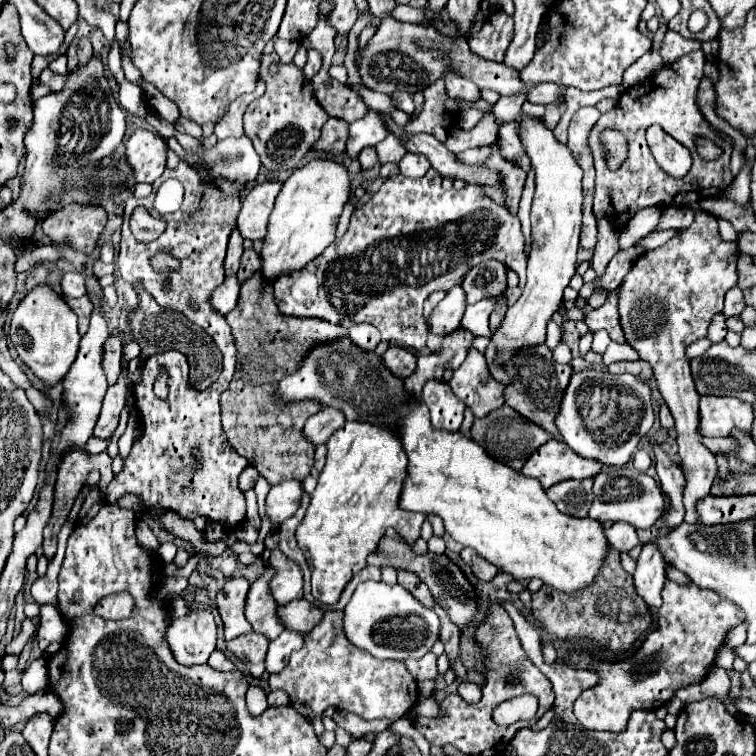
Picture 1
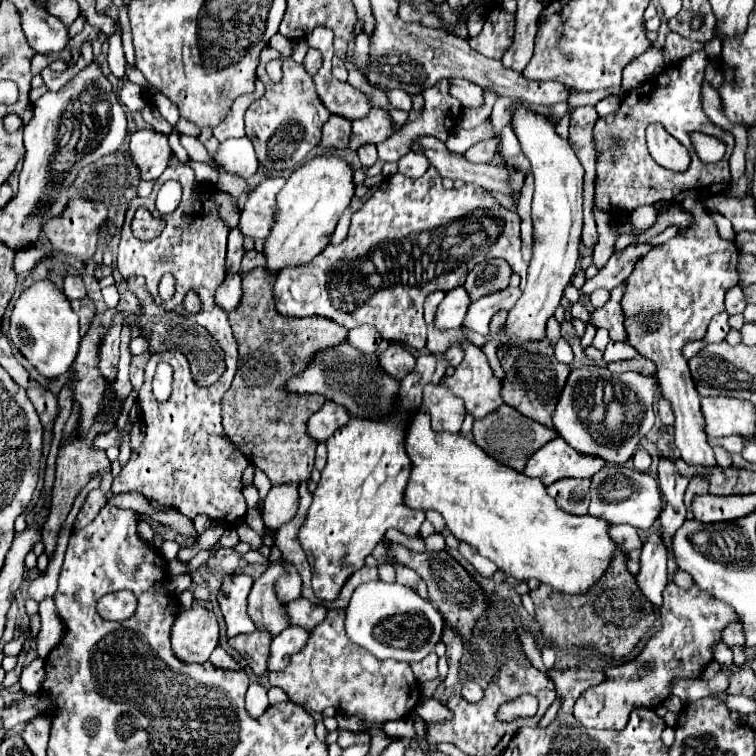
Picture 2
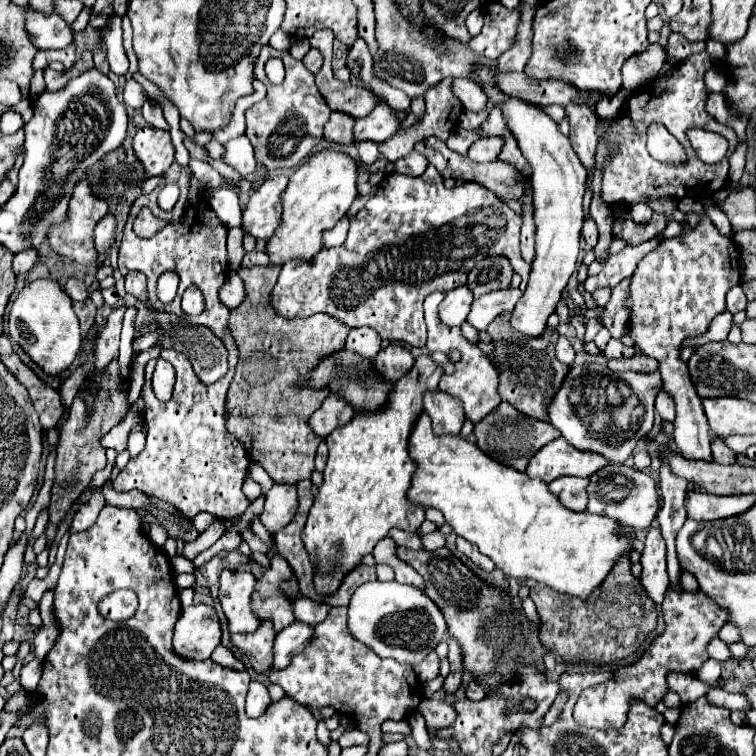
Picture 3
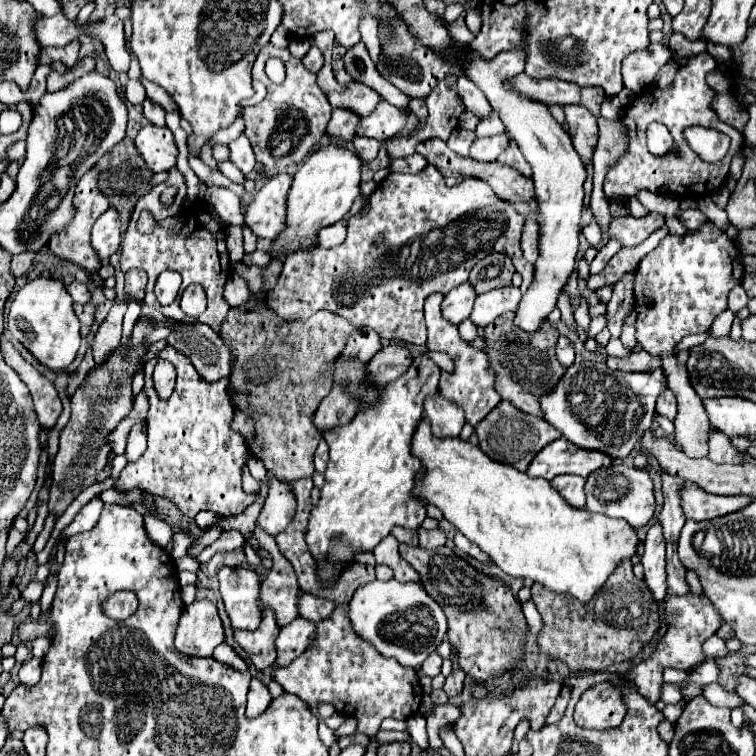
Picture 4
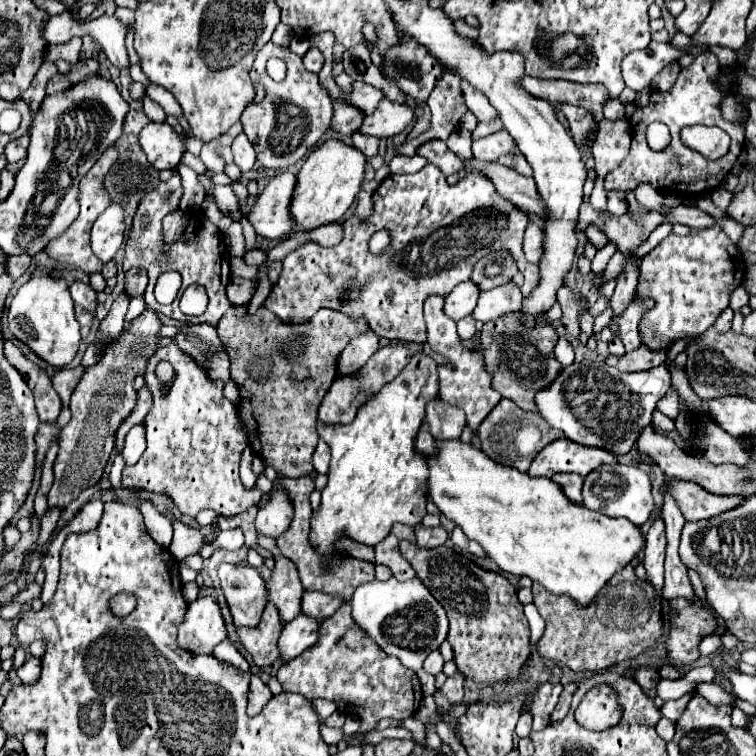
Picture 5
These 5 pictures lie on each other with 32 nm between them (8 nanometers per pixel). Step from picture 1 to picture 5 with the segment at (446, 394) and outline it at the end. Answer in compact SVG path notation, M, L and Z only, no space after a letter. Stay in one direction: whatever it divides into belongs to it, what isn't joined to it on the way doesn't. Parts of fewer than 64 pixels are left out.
M436 398L426 406L426 424L430 426L430 434L438 442L460 440L460 434L466 426L466 418L460 408L452 408Z

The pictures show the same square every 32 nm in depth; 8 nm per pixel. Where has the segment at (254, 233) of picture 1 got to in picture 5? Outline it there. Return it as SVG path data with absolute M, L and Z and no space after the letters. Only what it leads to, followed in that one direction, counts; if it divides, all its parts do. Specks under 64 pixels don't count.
M282 172L274 176L268 186L258 194L256 204L252 206L248 220L254 230L264 238L282 238L292 228L296 228L296 220L290 214L290 204L296 188L296 174Z

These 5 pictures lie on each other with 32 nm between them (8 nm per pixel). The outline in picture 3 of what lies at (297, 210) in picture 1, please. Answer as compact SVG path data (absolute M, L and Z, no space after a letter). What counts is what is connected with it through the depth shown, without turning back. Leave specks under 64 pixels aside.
M338 150L312 154L292 176L284 192L284 216L276 234L268 240L270 264L284 264L292 258L312 258L322 248L322 232L332 228L352 206L358 196L358 162Z

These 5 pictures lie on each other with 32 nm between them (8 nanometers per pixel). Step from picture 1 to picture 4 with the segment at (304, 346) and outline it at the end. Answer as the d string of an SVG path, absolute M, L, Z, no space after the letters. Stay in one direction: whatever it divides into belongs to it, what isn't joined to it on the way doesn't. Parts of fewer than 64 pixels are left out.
M272 260L264 268L244 266L244 262L234 266L234 272L244 276L252 286L252 300L228 310L228 316L220 324L220 336L234 356L230 374L234 388L232 404L236 408L234 428L246 436L248 450L264 462L266 470L274 472L278 480L288 482L314 474L312 456L322 440L314 426L314 412L332 388L332 364L336 356L344 350L348 336L360 328L328 310L320 310L308 320L286 322L266 308L264 302L256 304L256 292L270 290L280 270L282 262L278 260Z

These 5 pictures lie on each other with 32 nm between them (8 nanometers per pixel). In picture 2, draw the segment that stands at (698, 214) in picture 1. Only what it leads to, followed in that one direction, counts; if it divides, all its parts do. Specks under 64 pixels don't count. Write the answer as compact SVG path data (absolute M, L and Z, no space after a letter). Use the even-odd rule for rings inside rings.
M684 199L679 207L693 214L694 222L691 226L668 240L662 246L652 248L644 258L638 260L634 272L626 280L626 294L624 294L624 312L626 312L626 336L630 346L634 346L642 356L654 360L656 374L660 380L660 392L666 400L672 402L674 408L674 444L680 450L680 456L688 464L704 464L714 466L714 452L708 444L708 434L704 426L704 414L700 410L700 396L692 384L688 362L682 358L682 346L692 340L700 340L706 334L706 328L712 316L724 312L724 296L726 292L738 284L738 248L732 240L722 239L716 224L699 200ZM700 476L692 478L692 480L690 480L690 484L688 484L688 496L684 498L686 506L690 504L692 496L698 496L698 494L706 494L706 492L708 492L708 484L706 484L706 482L704 482Z

